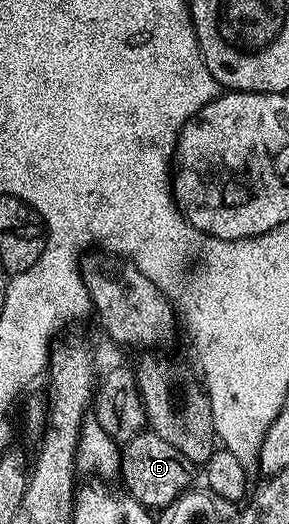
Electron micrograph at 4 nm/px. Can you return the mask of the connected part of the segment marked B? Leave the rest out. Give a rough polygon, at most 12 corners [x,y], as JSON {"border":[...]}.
{"border":[[154,432],[122,447],[122,489],[162,508],[192,489],[196,463]]}

